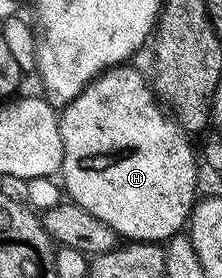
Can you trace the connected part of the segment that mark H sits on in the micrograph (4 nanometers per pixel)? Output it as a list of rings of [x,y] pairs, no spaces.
[[[120,65],[110,71],[104,71],[94,83],[88,86],[87,90],[81,92],[73,102],[66,104],[59,115],[59,128],[61,129],[61,141],[63,142],[63,166],[61,168],[61,187],[66,198],[70,202],[81,205],[97,221],[103,221],[113,229],[116,236],[127,241],[138,241],[141,243],[159,243],[172,239],[180,234],[188,226],[188,219],[191,216],[192,207],[197,202],[195,195],[195,159],[197,163],[197,151],[191,148],[188,132],[179,126],[178,122],[165,110],[164,104],[157,98],[152,84],[132,65]]]

